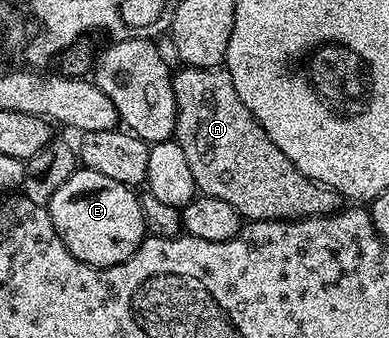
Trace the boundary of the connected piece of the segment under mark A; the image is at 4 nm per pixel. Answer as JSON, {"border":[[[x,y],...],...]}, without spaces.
{"border":[[[182,66],[180,70],[173,75],[173,92],[175,93],[175,105],[177,106],[175,142],[183,149],[183,153],[187,157],[187,162],[191,164],[191,177],[195,177],[195,185],[200,194],[219,197],[219,201],[227,201],[242,217],[249,221],[259,219],[310,219],[311,217],[319,217],[320,215],[332,215],[334,211],[342,210],[343,196],[341,194],[335,189],[331,189],[327,185],[323,185],[319,181],[307,177],[299,169],[295,169],[295,165],[289,160],[287,153],[283,153],[283,149],[279,149],[279,145],[275,145],[275,141],[271,141],[271,137],[267,137],[265,130],[263,130],[256,119],[250,115],[247,105],[243,105],[243,101],[239,101],[239,93],[235,93],[235,81],[231,81],[229,72],[225,70],[224,66]]]}

